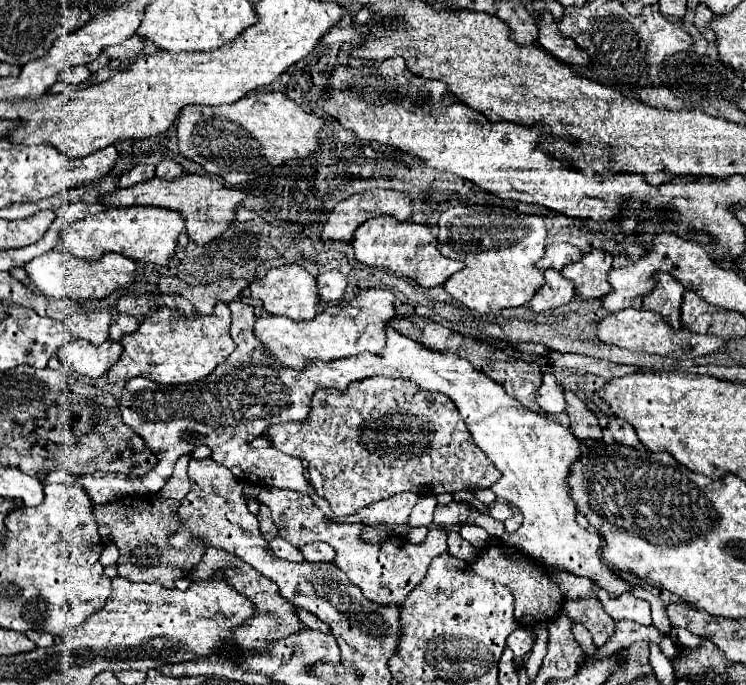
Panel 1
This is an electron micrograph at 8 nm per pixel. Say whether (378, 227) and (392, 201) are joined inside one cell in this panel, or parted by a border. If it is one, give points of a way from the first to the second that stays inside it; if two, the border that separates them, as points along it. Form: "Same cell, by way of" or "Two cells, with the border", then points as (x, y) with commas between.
Two cells, with the border (352, 242), (356, 229), (373, 218), (392, 216), (400, 221), (408, 221)

